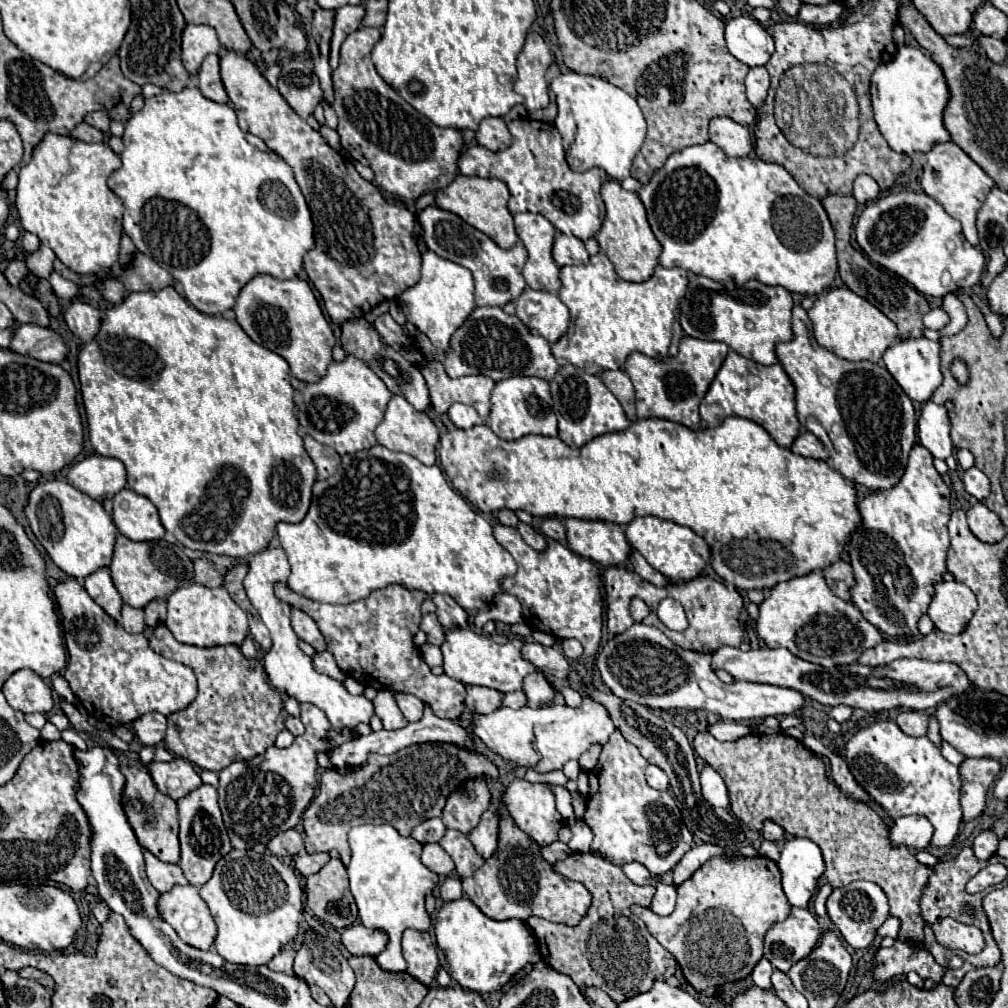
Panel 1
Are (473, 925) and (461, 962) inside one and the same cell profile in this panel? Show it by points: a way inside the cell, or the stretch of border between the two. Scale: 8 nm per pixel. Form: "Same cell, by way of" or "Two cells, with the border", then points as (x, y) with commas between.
Same cell, by way of (463, 962)

